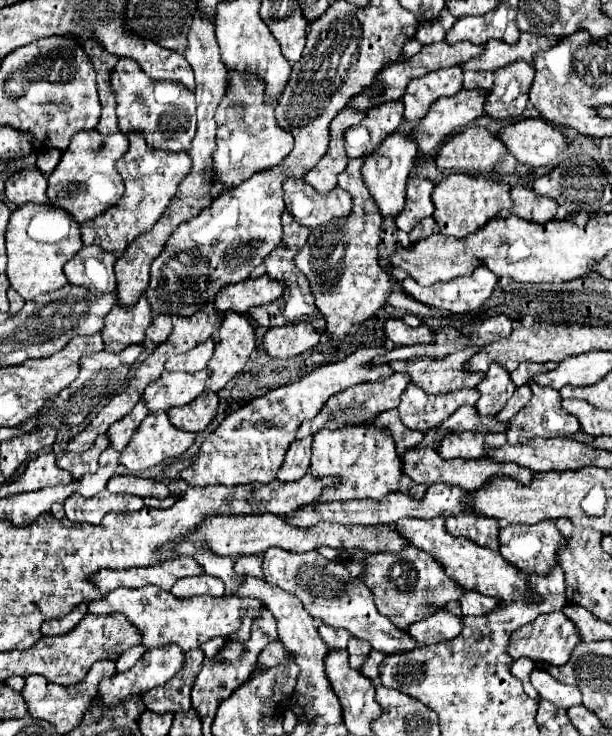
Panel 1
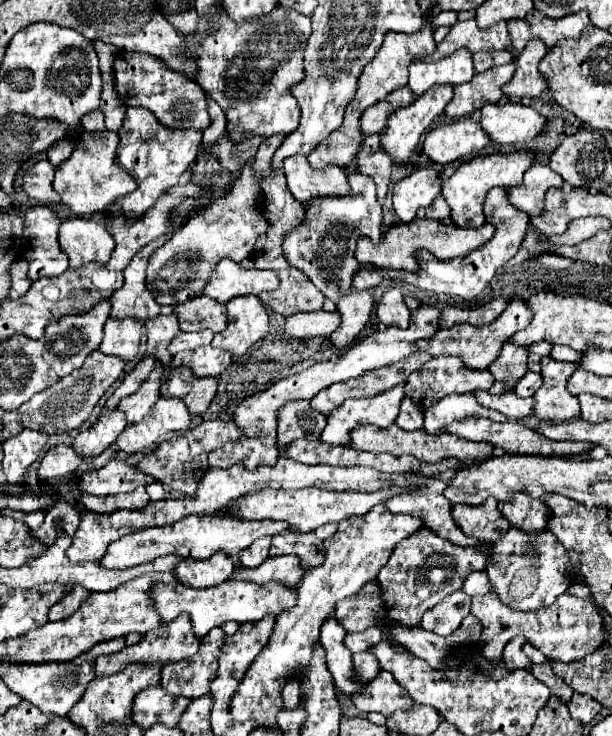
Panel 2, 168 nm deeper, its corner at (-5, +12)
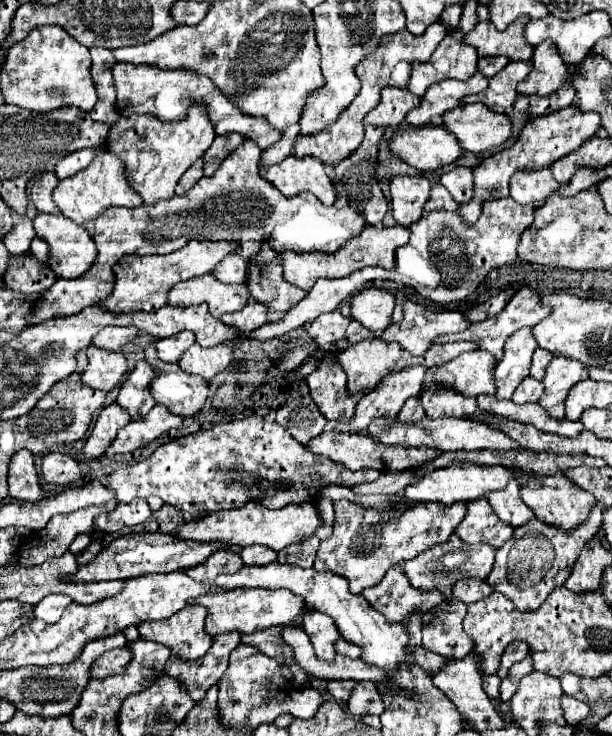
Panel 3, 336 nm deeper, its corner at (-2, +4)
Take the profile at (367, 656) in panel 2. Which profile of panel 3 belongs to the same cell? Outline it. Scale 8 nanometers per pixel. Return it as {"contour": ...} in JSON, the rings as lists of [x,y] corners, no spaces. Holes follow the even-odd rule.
{"contour":[[[331,680],[331,682],[327,684],[327,690],[329,690],[329,694],[331,694],[335,700],[347,702],[353,684],[355,684],[353,680],[345,680],[345,682],[341,682],[341,680]]]}

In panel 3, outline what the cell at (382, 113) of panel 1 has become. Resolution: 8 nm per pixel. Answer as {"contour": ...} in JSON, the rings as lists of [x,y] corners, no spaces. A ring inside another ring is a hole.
{"contour":[[[387,86],[381,92],[381,102],[365,116],[365,126],[381,126],[381,128],[399,128],[411,108],[419,106],[419,96],[409,92],[407,88]]]}

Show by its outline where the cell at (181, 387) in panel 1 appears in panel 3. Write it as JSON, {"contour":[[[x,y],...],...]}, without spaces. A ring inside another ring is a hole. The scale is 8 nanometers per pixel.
{"contour":[[[193,344],[181,356],[179,366],[187,374],[199,374],[201,378],[211,380],[215,374],[223,372],[231,360],[233,360],[233,348],[227,344],[213,348],[203,348],[199,344]]]}

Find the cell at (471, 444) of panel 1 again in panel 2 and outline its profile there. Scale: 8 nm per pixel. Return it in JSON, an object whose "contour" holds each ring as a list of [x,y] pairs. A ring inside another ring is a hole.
{"contour":[[[462,394],[462,396],[446,396],[438,404],[430,406],[424,412],[424,430],[428,434],[440,434],[442,428],[446,428],[446,424],[452,424],[454,420],[466,420],[468,416],[482,416],[494,422],[506,422],[506,416],[482,408],[472,394]]]}

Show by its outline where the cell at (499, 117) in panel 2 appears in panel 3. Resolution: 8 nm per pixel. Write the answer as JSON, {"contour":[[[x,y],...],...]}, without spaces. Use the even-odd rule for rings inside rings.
{"contour":[[[485,104],[457,106],[443,116],[443,128],[451,132],[467,152],[499,148],[511,138],[511,122],[505,114],[491,112]]]}

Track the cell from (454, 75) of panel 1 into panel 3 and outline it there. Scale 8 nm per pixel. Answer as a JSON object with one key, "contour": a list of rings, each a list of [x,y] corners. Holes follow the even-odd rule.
{"contour":[[[459,28],[449,30],[427,62],[413,62],[407,88],[413,94],[423,96],[431,84],[445,78],[469,80],[477,72],[477,58],[475,48],[465,42],[465,32]]]}

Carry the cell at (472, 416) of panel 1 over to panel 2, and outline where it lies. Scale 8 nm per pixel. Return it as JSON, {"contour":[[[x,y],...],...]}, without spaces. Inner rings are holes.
{"contour":[[[478,390],[478,392],[474,392],[474,396],[476,396],[478,404],[482,404],[484,408],[502,412],[508,420],[524,420],[532,414],[534,398],[520,398],[514,392],[504,392],[504,394],[494,396],[486,390]]]}

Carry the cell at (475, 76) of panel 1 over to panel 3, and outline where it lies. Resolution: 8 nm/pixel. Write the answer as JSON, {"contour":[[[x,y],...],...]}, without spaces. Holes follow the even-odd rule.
{"contour":[[[487,56],[487,58],[479,58],[479,72],[483,72],[487,78],[493,78],[501,68],[505,68],[507,66],[507,58],[503,58],[503,56],[495,56],[495,58],[491,58],[491,56]]]}

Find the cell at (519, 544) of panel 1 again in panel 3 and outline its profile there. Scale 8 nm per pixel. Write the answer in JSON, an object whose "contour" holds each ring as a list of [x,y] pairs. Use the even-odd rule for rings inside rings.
{"contour":[[[511,480],[511,484],[507,484],[507,488],[503,492],[491,492],[491,496],[487,496],[487,500],[491,502],[495,514],[511,524],[511,526],[521,526],[525,524],[529,518],[533,518],[535,514],[531,512],[531,508],[525,506],[525,502],[519,496],[519,482]]]}

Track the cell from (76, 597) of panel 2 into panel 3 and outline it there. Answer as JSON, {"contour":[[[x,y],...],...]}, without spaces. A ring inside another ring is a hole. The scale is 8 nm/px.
{"contour":[[[51,594],[51,596],[45,596],[37,606],[35,606],[35,616],[53,624],[61,618],[63,610],[71,604],[73,600],[69,596],[63,596],[63,594]]]}

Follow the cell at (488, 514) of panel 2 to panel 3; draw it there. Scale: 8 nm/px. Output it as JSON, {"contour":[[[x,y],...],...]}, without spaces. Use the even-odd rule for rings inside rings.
{"contour":[[[481,496],[475,500],[475,504],[467,506],[467,514],[457,526],[455,534],[467,544],[491,544],[495,548],[501,548],[513,536],[513,528],[509,524],[503,524],[495,516],[487,498]]]}

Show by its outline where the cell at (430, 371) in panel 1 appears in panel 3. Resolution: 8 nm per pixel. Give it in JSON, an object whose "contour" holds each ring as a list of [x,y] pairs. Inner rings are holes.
{"contour":[[[523,286],[523,288],[509,300],[509,304],[499,312],[499,316],[491,316],[491,318],[487,318],[487,320],[483,320],[483,322],[475,322],[475,324],[471,324],[465,332],[461,332],[461,334],[435,338],[435,344],[457,342],[457,340],[475,340],[481,350],[487,350],[487,352],[491,352],[491,354],[495,356],[495,360],[501,360],[501,356],[503,356],[503,344],[505,344],[505,340],[507,340],[517,328],[535,326],[535,324],[539,324],[543,318],[547,318],[549,314],[551,314],[551,306],[547,306],[547,304],[541,302],[539,292],[535,292],[531,286]]]}

